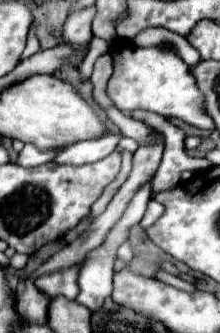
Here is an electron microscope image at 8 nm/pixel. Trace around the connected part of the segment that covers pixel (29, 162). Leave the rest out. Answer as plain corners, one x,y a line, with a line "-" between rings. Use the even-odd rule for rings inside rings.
29,145
29,151
21,151
19,153
19,159
17,163
23,165
23,167
35,167
35,165
41,165
41,163
49,163
53,161
53,157
57,157
61,149
49,149
49,151
39,151
35,145

